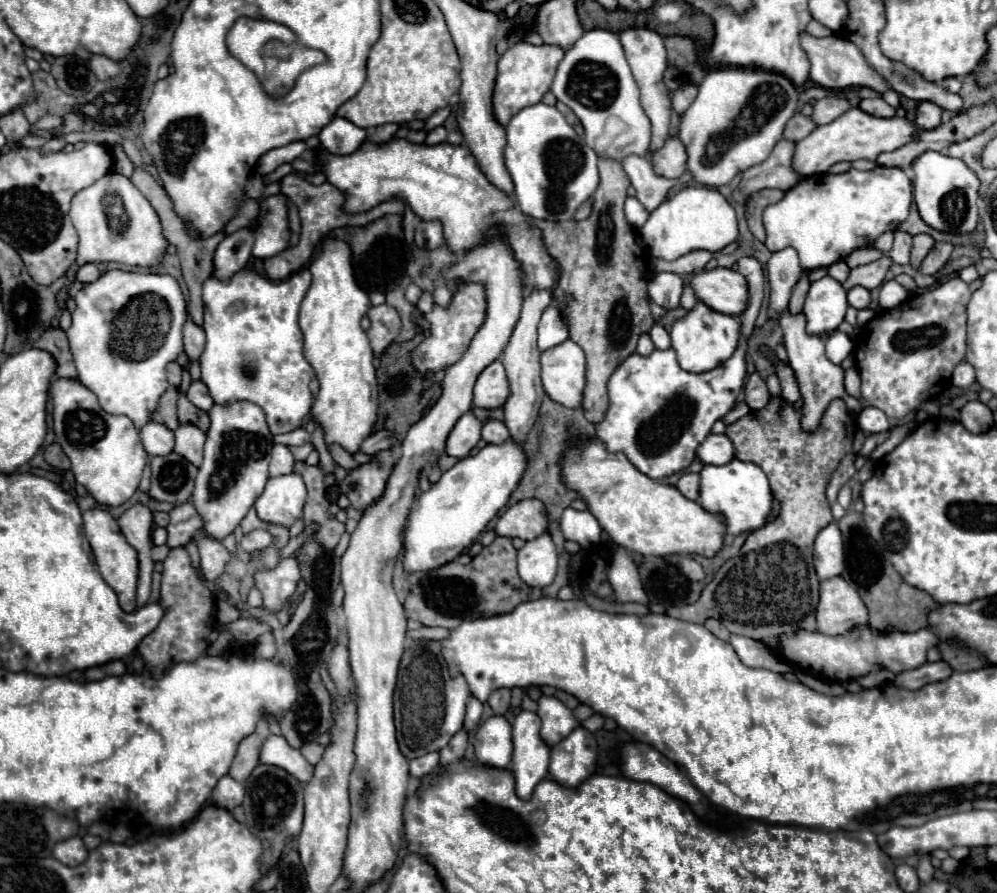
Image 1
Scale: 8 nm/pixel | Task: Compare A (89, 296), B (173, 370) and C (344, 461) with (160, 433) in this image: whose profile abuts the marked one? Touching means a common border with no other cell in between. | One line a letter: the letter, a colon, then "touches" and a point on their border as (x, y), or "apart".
A: touches (145, 424)
B: apart
C: apart

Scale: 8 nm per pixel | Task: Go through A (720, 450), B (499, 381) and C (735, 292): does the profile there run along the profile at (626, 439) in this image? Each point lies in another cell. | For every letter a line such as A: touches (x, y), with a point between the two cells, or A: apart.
A: touches (700, 444)
B: apart
C: touches (747, 291)

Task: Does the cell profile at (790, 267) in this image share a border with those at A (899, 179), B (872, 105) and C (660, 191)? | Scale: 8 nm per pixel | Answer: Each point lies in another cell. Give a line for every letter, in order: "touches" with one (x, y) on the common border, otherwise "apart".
A: touches (797, 254)
B: apart
C: apart

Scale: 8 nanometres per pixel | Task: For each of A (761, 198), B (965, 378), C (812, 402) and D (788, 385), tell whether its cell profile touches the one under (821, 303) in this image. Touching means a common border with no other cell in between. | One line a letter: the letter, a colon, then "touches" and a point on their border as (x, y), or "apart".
A: apart
B: apart
C: touches (805, 327)
D: apart

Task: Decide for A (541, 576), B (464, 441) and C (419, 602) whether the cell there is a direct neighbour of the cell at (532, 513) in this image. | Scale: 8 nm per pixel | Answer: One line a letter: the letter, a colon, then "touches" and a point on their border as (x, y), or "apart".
A: touches (537, 536)
B: apart
C: touches (504, 536)

